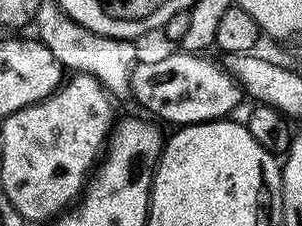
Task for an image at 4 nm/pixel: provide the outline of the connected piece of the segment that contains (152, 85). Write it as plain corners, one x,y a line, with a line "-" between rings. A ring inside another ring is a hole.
176,49
173,50
176,51
173,53
173,55
164,55
161,57
161,59
148,59
145,61
137,62
136,66
134,67
132,71
132,77
131,77
131,96
133,98
136,97
137,101
141,103
142,106
145,107
146,110
149,111
147,114
149,116
155,117
161,124
164,123
172,123
171,126
173,128
177,127
189,127
190,125
194,125
195,123
211,123
217,119
227,119
229,116
231,116
233,113
232,110
235,109
236,106
239,105
240,102
245,102
246,94
244,92
243,87
240,86
240,82
238,82
233,75
231,75
227,69
227,67
224,66
223,62
217,61
216,63
212,59
207,59
209,56
204,53
193,53
190,51
185,51
183,49

